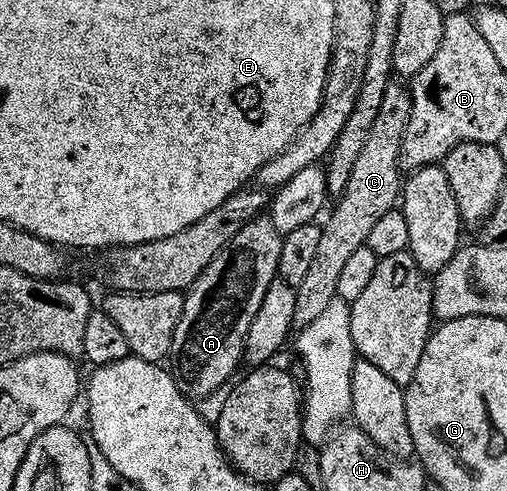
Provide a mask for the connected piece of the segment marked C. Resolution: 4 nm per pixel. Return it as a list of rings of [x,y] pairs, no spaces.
[[[392,82],[388,90],[384,90],[380,118],[376,118],[376,126],[372,126],[368,143],[352,170],[346,193],[335,203],[338,205],[335,206],[334,213],[333,208],[329,213],[330,221],[322,228],[320,247],[312,261],[311,270],[297,288],[295,333],[312,326],[312,322],[316,322],[316,318],[320,318],[320,314],[324,314],[324,310],[328,310],[328,306],[332,306],[332,302],[338,299],[338,287],[345,264],[352,259],[352,254],[356,254],[356,250],[366,247],[368,234],[372,234],[376,222],[380,222],[384,214],[395,211],[403,199],[402,140],[406,136],[410,111],[415,102],[411,89],[398,83],[402,82]]]

